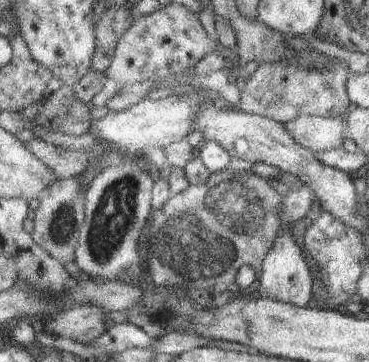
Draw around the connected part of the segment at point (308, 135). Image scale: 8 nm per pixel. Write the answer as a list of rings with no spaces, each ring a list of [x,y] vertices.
[[[302,116],[286,124],[294,139],[304,147],[316,153],[332,151],[344,147],[347,136],[346,116],[323,118],[320,116]]]

